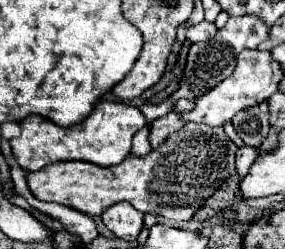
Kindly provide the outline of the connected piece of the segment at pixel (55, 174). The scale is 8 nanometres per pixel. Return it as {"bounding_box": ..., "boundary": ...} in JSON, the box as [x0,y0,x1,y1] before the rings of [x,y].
{"bounding_box":[28,123,238,221],"boundary":[[[188,123],[180,131],[176,131],[176,149],[170,151],[170,157],[164,157],[158,149],[154,149],[150,155],[144,157],[126,157],[122,163],[116,167],[98,167],[94,163],[84,163],[84,161],[62,161],[62,163],[52,163],[40,171],[28,173],[28,187],[34,193],[34,197],[42,201],[54,201],[60,205],[68,205],[72,209],[78,209],[86,215],[102,215],[112,203],[128,201],[142,213],[152,213],[152,215],[162,215],[164,219],[170,221],[190,221],[194,213],[202,207],[202,203],[214,195],[214,191],[220,189],[220,185],[236,173],[234,159],[236,159],[238,147],[230,141],[230,137],[224,133],[222,127],[212,129],[210,125],[200,125],[200,123]]]}

